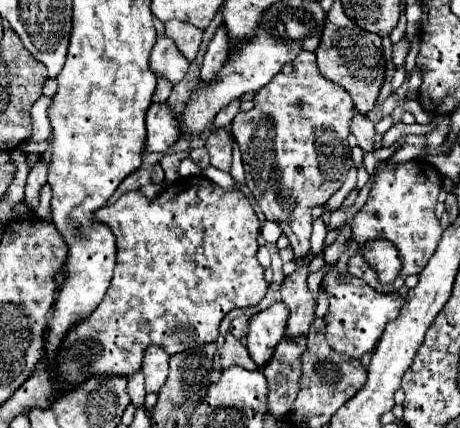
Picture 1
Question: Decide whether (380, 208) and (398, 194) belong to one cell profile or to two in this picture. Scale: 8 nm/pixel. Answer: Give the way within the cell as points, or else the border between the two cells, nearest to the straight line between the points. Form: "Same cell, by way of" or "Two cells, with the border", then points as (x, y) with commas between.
Same cell, by way of (391, 206)

